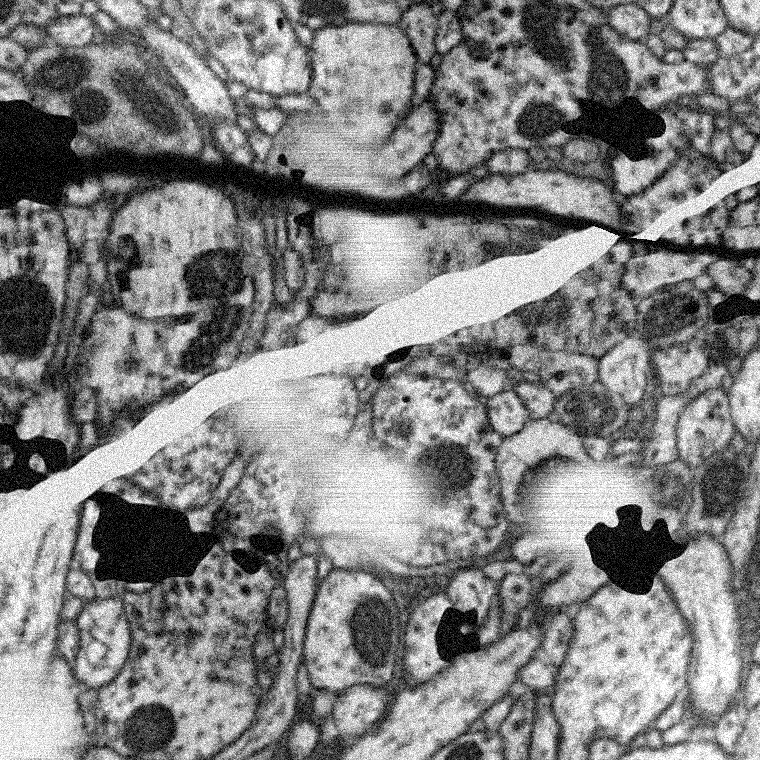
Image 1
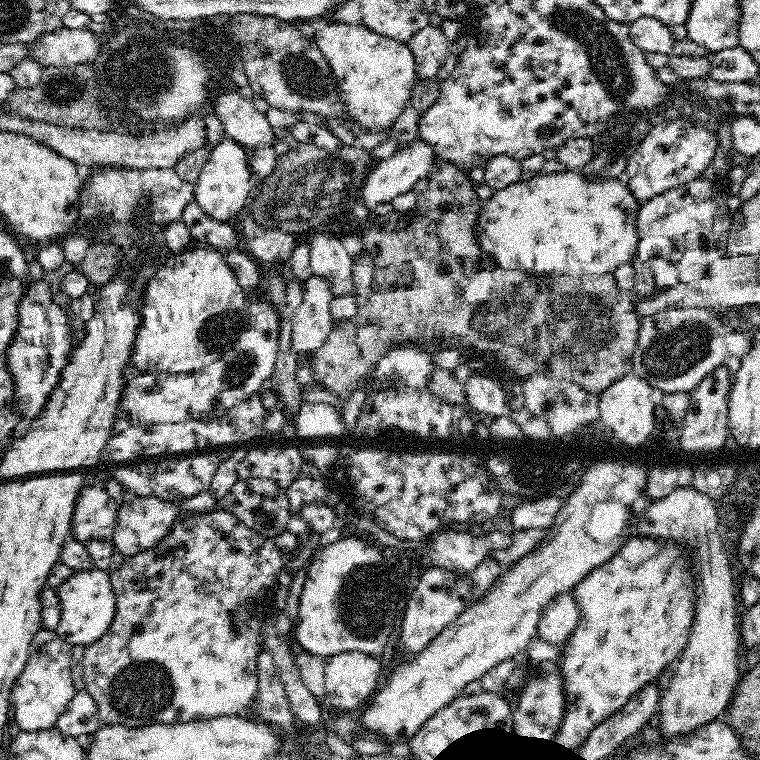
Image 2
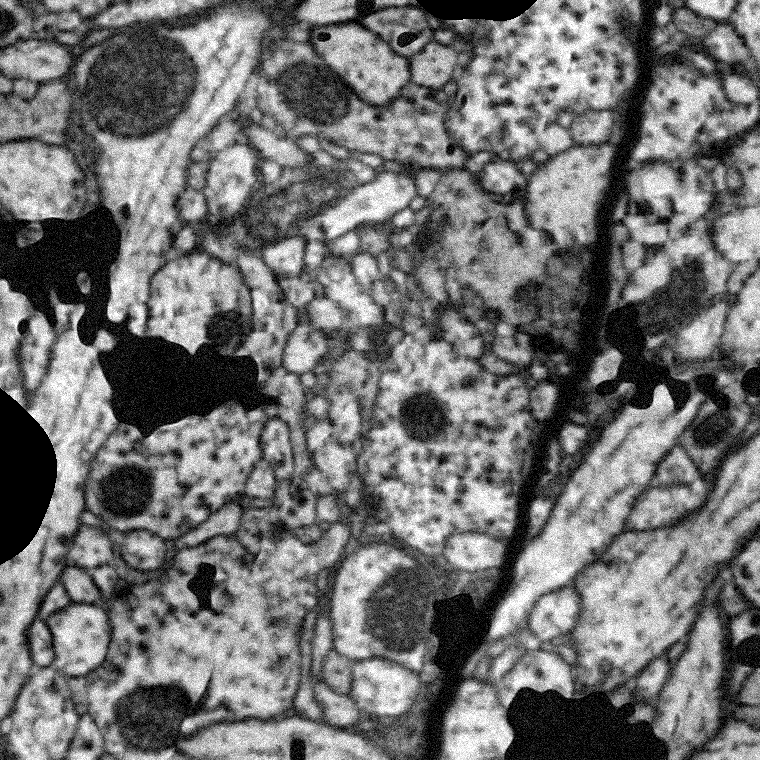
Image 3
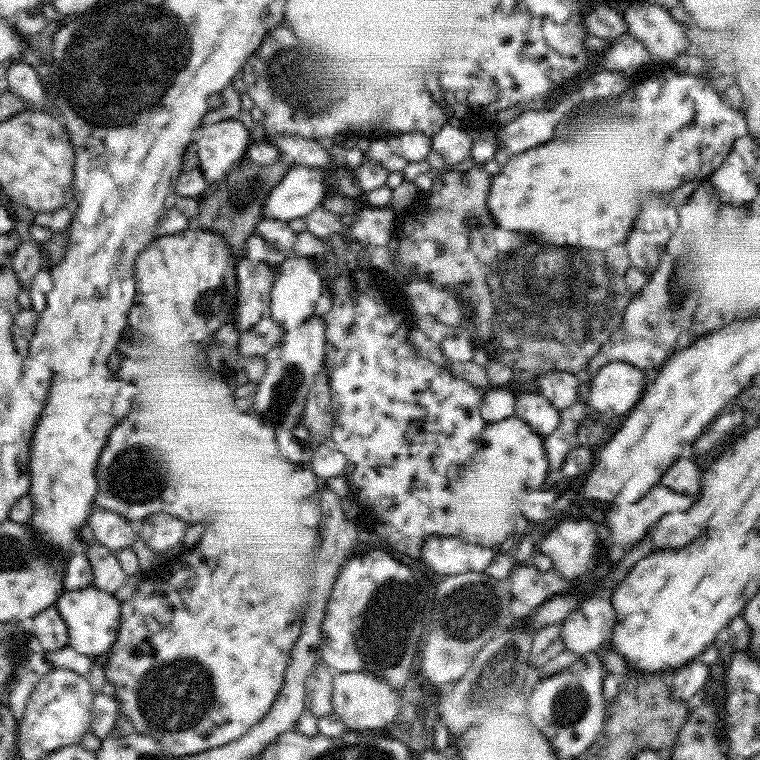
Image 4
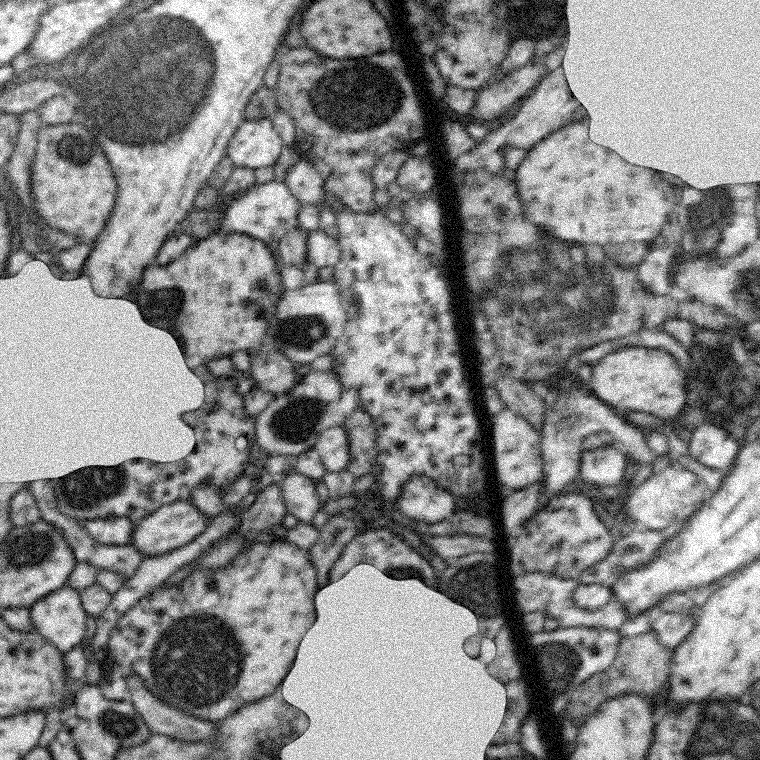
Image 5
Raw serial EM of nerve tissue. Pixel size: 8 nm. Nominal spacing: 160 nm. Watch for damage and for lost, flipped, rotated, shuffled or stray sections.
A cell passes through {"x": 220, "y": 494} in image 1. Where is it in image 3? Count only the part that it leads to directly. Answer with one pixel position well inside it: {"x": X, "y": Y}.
{"x": 142, "y": 549}

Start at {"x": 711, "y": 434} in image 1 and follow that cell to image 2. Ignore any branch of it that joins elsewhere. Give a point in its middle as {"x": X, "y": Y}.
{"x": 704, "y": 436}

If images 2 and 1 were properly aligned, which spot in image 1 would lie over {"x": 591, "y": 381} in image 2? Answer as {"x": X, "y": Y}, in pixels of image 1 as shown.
{"x": 596, "y": 352}

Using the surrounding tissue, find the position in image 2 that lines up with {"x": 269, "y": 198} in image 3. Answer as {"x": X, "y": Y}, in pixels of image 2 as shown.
{"x": 268, "y": 192}

